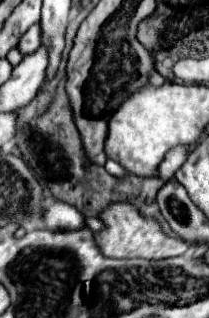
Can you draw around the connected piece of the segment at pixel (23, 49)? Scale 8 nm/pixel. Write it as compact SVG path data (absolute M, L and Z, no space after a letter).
M36 23L36 25L32 25L32 27L24 33L24 37L20 39L20 43L18 43L20 53L22 53L22 55L34 53L34 51L40 47L40 45L38 45L38 37L40 37L40 33L38 33L38 23Z

